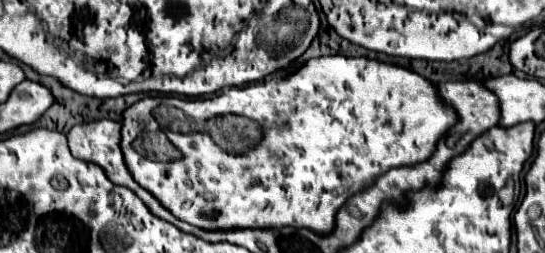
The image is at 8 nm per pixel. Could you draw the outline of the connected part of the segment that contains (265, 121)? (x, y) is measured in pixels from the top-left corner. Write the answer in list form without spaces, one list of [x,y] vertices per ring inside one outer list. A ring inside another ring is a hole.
[[[335,55],[309,59],[297,73],[267,77],[247,87],[233,87],[233,91],[215,99],[189,101],[165,95],[145,97],[123,113],[121,149],[135,181],[151,191],[175,217],[195,227],[231,229],[291,225],[311,227],[311,231],[323,235],[333,231],[335,213],[351,195],[371,185],[377,175],[383,175],[391,167],[427,161],[435,151],[435,143],[443,137],[443,131],[455,121],[457,115],[441,105],[437,89],[421,75],[365,57]],[[229,113],[241,115],[243,127],[251,127],[251,135],[255,135],[255,139],[247,139],[247,147],[241,147],[241,155],[221,151],[211,141],[209,133],[205,133],[205,123],[209,119]],[[143,133],[165,133],[183,157],[171,163],[149,161],[137,145]]]

